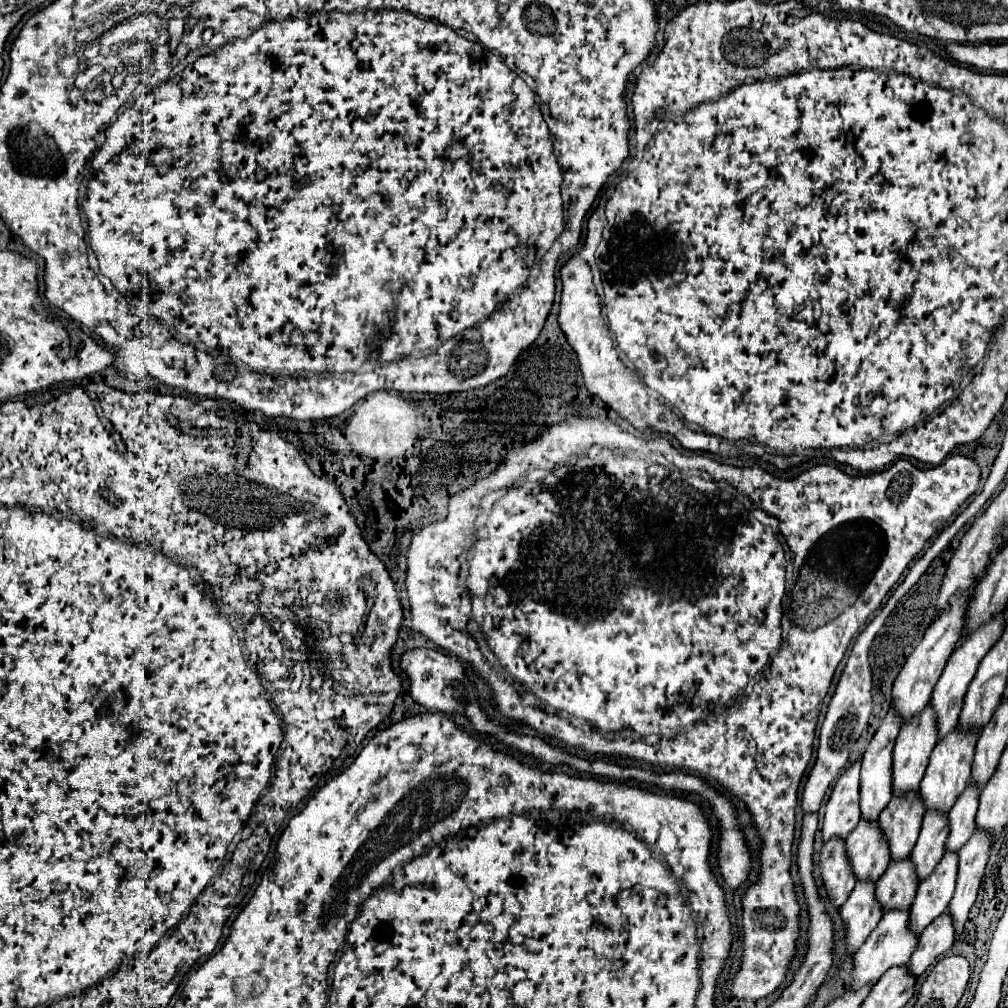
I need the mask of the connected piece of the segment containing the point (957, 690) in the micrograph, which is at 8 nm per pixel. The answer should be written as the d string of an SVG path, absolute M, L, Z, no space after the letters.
M1004 610L994 614L992 620L984 622L982 626L978 626L974 632L970 632L954 650L954 654L950 656L938 684L934 686L934 692L932 692L932 700L930 704L934 706L936 710L936 720L938 720L938 730L940 730L940 736L944 736L946 732L952 732L952 728L958 724L958 716L960 716L960 710L962 710L962 702L964 702L964 694L966 694L966 688L968 684L972 682L974 674L976 674L976 668L980 664L980 660L986 656L986 652L996 644L996 640L1000 640L1002 636L1002 628L1004 626Z

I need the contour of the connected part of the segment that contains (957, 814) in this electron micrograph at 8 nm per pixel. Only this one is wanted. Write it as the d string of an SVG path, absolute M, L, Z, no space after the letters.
M970 782L966 792L958 796L954 808L948 812L950 818L950 838L948 838L948 852L958 852L962 844L974 834L976 830L976 812L978 812L978 796L980 790L974 788Z

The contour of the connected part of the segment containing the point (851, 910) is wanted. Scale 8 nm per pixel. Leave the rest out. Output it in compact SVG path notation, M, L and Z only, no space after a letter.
M858 880L850 898L842 906L842 920L846 924L846 942L850 952L856 952L866 936L882 918L882 906L876 900L876 888L870 880Z

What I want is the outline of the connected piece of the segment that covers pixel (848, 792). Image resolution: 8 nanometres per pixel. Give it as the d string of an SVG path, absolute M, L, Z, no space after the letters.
M856 760L852 766L848 766L840 774L840 778L830 794L830 800L828 800L826 812L824 812L824 826L822 826L824 842L830 840L832 836L846 838L858 824L858 820L862 816L858 780L860 780L860 760Z

